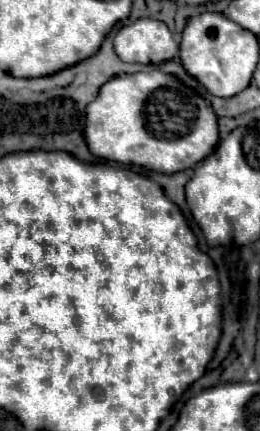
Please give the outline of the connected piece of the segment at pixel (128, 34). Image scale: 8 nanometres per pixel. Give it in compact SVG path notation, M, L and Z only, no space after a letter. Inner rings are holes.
M139 18L133 24L123 26L113 42L117 56L129 64L159 66L171 60L179 50L167 24L153 18Z

